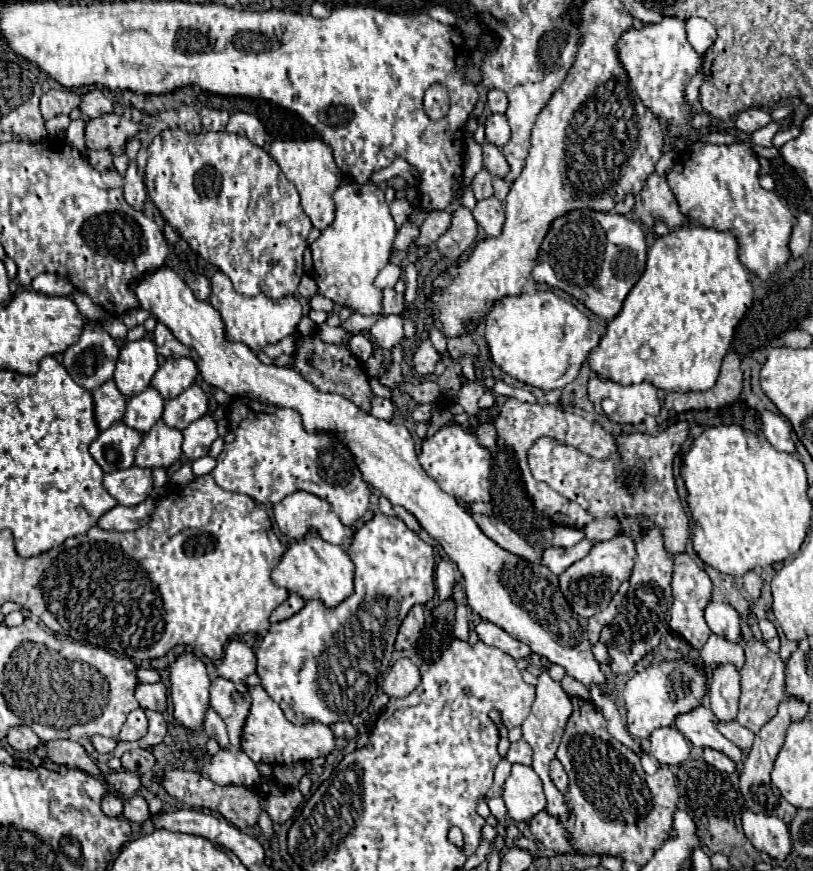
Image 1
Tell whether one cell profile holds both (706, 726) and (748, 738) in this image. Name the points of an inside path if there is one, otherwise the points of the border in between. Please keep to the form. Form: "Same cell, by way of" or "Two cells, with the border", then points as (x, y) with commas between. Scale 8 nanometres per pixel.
Two cells, with the border (717, 721), (717, 728), (719, 729), (719, 732), (722, 733), (722, 735), (724, 735), (726, 739), (733, 741), (744, 753)

